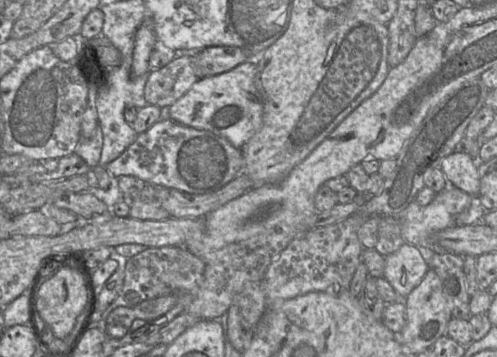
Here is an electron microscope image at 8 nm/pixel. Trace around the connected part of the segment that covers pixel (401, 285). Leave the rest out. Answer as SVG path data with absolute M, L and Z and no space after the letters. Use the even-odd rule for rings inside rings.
M404 243L397 251L384 257L384 278L405 299L429 270L428 264L420 249L409 243Z

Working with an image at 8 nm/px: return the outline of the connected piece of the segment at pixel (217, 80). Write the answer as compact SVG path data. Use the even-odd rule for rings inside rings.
M254 59L229 71L199 79L168 107L167 116L179 124L208 130L225 137L234 147L241 148L262 124L263 105L255 84L256 74Z

